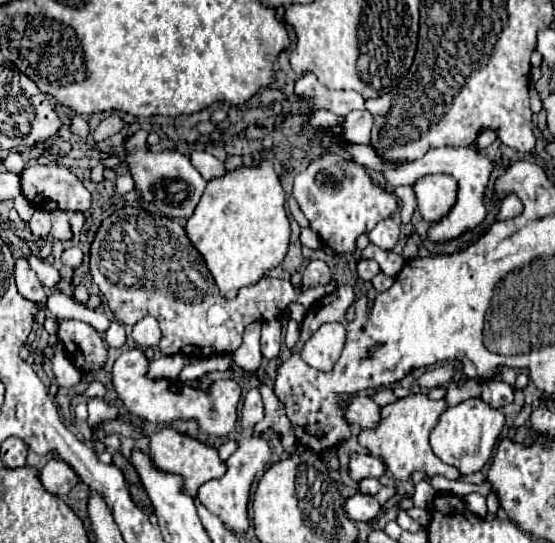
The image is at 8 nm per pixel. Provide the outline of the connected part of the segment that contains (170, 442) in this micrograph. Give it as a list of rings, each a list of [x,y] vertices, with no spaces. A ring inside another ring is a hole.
[[[165,426],[163,430],[159,430],[151,436],[149,452],[151,452],[151,458],[155,460],[157,468],[163,468],[165,472],[181,474],[185,478],[185,488],[187,488],[187,492],[191,492],[191,496],[197,494],[197,488],[201,484],[205,484],[207,480],[219,478],[227,472],[227,464],[219,458],[219,452],[215,446],[199,442],[197,438],[191,438],[183,432],[177,432],[171,426]]]

